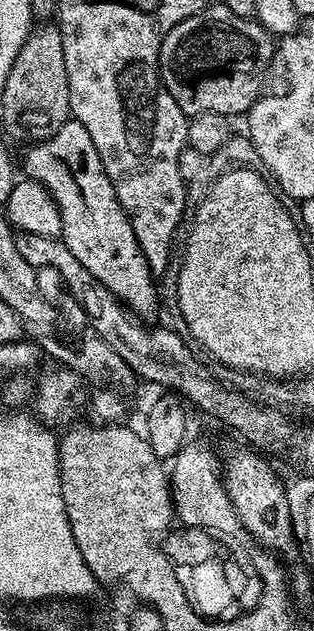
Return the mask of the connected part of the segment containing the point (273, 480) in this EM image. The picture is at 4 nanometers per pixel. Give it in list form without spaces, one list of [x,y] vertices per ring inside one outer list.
[[[252,449],[241,450],[229,458],[229,476],[224,479],[227,496],[241,522],[244,533],[258,542],[258,547],[270,552],[285,550],[293,542],[293,514],[289,511],[289,498],[277,474]]]

